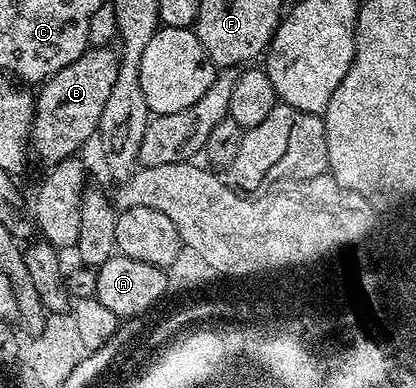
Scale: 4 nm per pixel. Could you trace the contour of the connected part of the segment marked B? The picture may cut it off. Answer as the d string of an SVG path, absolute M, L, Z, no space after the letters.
M96 46L86 49L86 52L77 59L75 62L71 62L71 66L63 66L63 70L59 70L54 76L49 77L48 80L44 81L40 85L39 91L35 98L35 123L33 125L33 130L31 133L31 148L37 151L37 156L42 160L43 163L48 164L48 166L57 165L59 162L70 159L74 154L77 154L77 151L88 142L89 139L96 137L98 135L97 123L99 118L103 114L103 106L107 106L107 98L111 98L111 90L115 87L115 80L119 74L120 63L118 53L113 49L109 48L96 48Z

